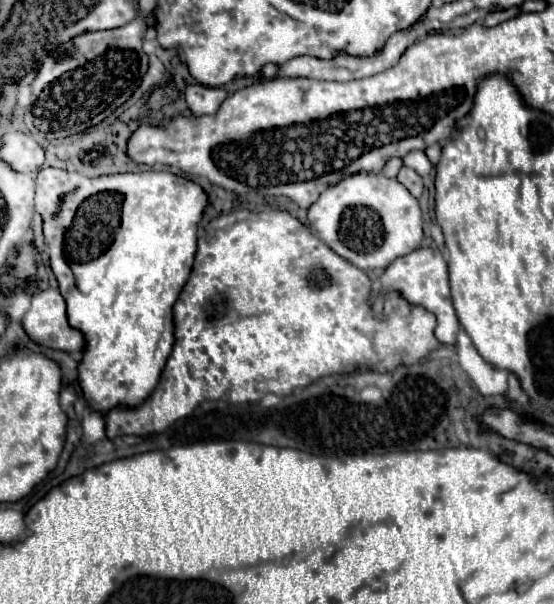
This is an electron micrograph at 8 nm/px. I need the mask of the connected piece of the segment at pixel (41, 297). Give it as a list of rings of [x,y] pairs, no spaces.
[[[45,289],[33,295],[31,309],[23,317],[29,337],[45,347],[63,351],[83,351],[85,337],[67,323],[65,301],[57,289]]]

